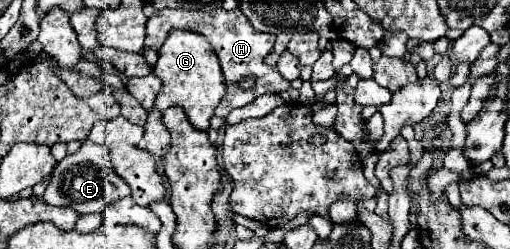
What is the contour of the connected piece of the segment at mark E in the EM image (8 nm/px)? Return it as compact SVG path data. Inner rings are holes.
M85 140L79 152L67 154L61 162L57 162L43 200L51 206L73 208L79 214L93 214L103 212L109 202L129 196L129 192L131 190L127 188L127 184L123 184L123 180L119 180L119 176L113 172L107 150L99 144L91 144L89 140Z

